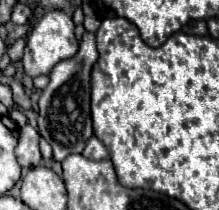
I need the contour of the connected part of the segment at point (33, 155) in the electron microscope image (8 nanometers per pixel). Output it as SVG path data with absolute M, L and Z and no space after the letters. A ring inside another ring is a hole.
M28 124L20 130L20 140L18 140L18 146L16 146L16 160L22 168L40 166L42 156L40 156L38 142L40 142L40 134L38 134L36 128L32 128Z

